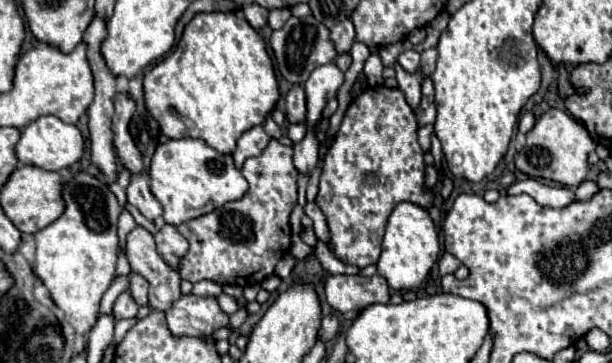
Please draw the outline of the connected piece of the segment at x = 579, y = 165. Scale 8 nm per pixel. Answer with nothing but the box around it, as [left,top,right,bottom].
[516,108,596,188]

